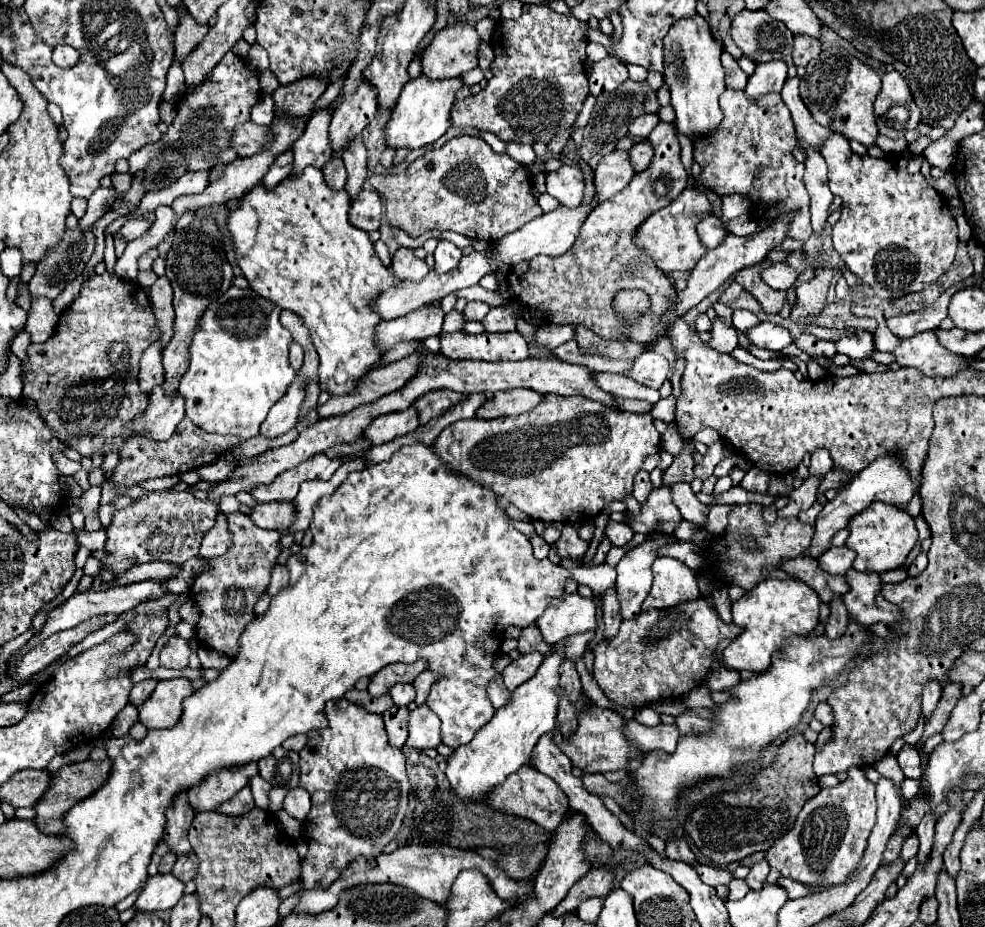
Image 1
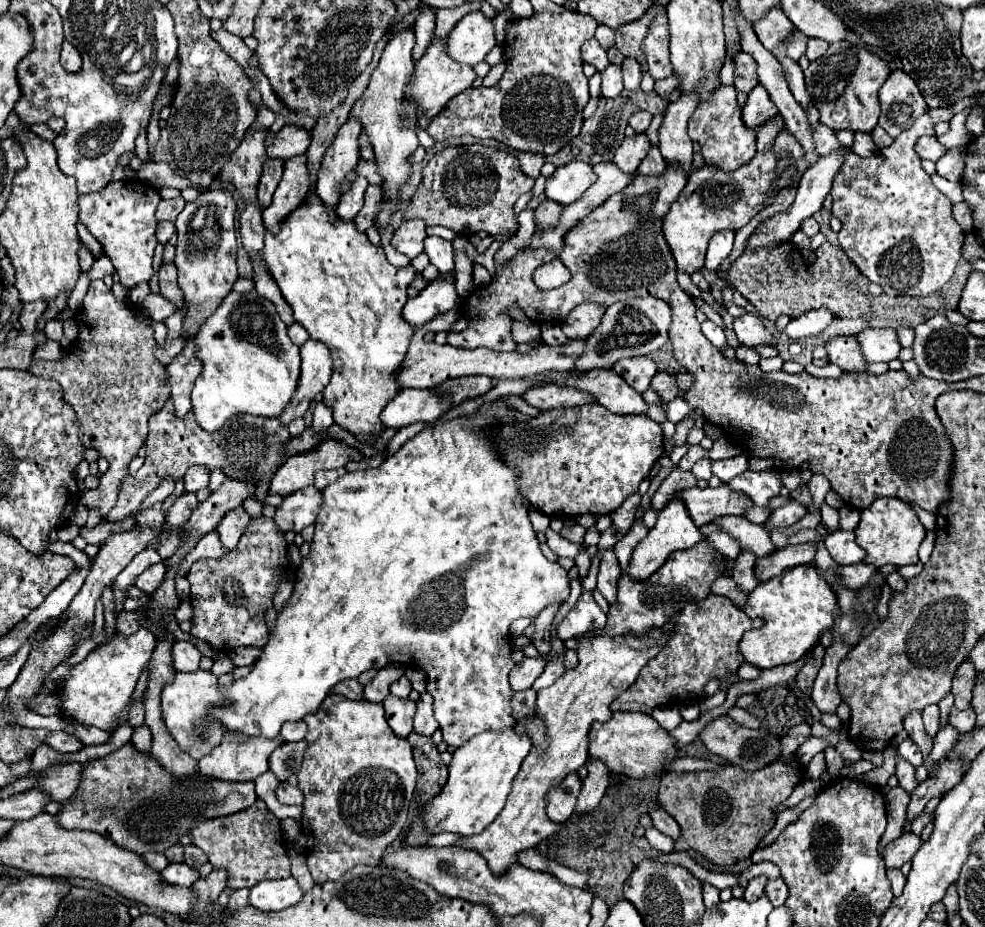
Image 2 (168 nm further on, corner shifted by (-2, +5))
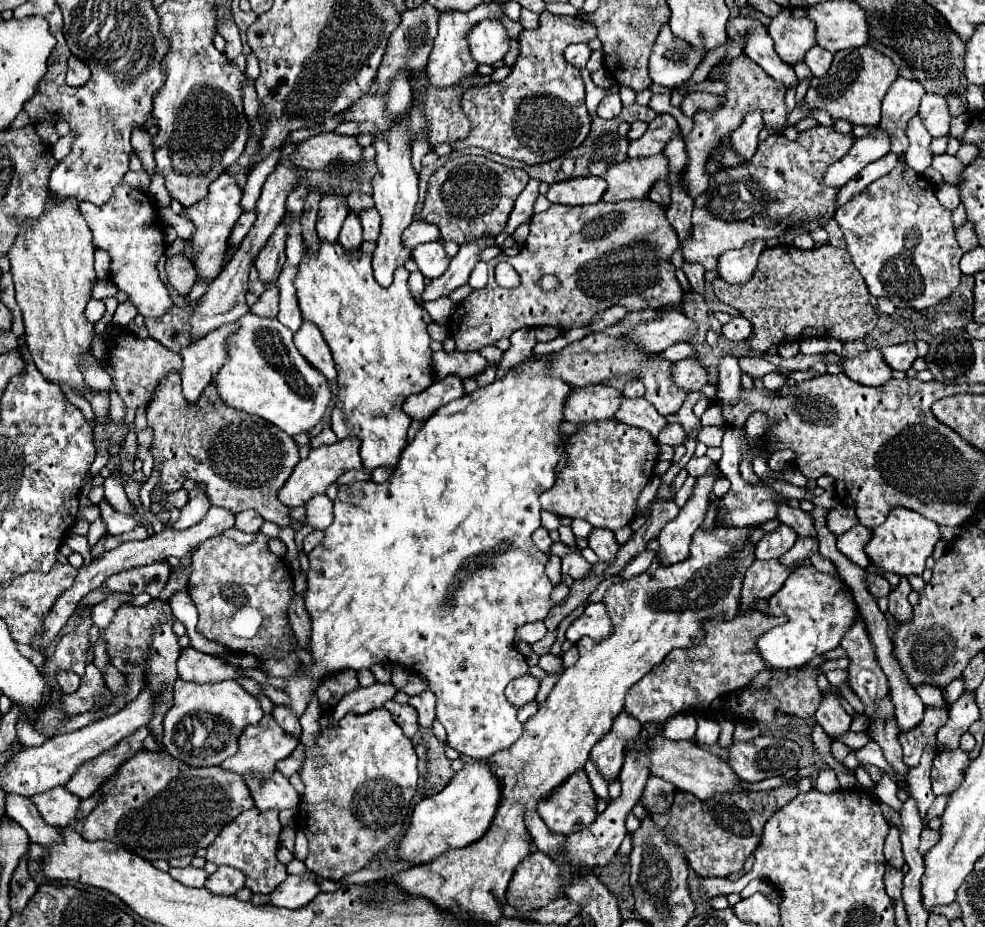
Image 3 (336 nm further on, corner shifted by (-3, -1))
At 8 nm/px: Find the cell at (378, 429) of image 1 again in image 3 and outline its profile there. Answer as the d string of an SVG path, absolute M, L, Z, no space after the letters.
M444 377L436 383L432 383L426 391L410 395L404 403L404 411L416 419L416 421L424 421L428 419L438 407L446 405L452 399L464 397L464 389L462 389L462 379L460 377Z

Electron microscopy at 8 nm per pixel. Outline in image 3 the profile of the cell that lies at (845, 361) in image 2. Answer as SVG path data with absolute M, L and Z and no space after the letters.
M868 349L862 355L854 359L840 359L836 353L826 353L824 363L838 363L842 361L844 373L862 383L862 385L884 385L886 381L892 379L892 369L886 365L882 353L878 349Z

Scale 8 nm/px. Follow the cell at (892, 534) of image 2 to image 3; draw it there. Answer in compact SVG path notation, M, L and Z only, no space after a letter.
M904 507L892 509L890 515L886 517L886 521L880 527L876 527L872 533L874 533L872 539L866 545L866 553L868 553L870 561L878 569L892 571L892 573L898 573L904 577L922 575L926 559L934 553L934 547L942 537L940 527L934 521L922 517L920 513L904 509Z

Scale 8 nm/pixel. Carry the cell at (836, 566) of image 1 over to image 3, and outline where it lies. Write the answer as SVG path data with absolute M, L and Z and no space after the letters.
M856 525L852 529L848 529L846 533L838 535L838 549L858 567L866 569L870 565L870 559L864 551L866 543L872 539L872 531L864 525Z

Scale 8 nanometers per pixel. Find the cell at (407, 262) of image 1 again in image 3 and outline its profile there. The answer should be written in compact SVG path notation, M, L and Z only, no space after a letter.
M412 221L412 225L404 231L402 235L402 243L404 247L408 249L414 249L416 245L420 243L428 243L428 241L438 241L440 239L440 233L438 233L438 227L432 225L432 223L426 223L426 221Z

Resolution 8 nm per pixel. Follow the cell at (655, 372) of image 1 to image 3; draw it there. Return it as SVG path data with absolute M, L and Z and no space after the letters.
M632 379L632 381L628 381L626 385L624 385L624 391L622 391L622 395L624 397L642 397L644 395L644 385L642 385L642 381L638 381L638 379Z

